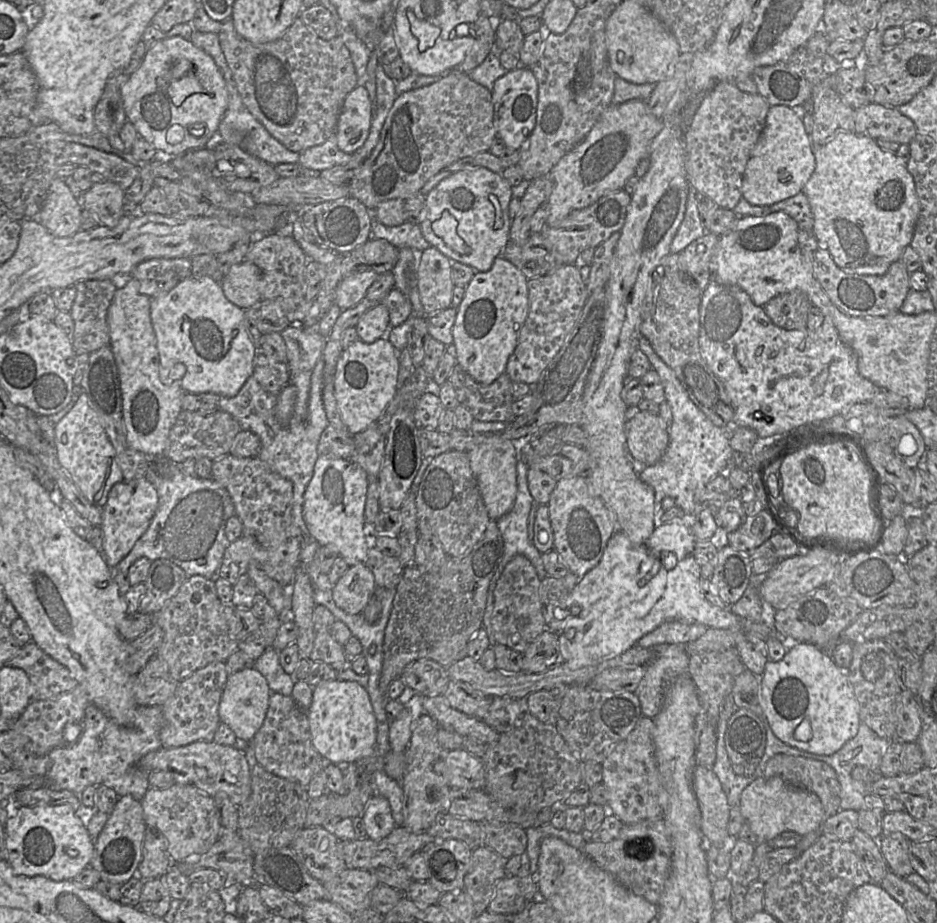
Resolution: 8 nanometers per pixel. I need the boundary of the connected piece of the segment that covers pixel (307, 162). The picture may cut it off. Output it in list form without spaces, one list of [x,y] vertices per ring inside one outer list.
[[[336,134],[331,135],[324,143],[300,152],[298,163],[303,171],[323,170],[348,164],[353,158],[349,153],[342,152],[337,146]]]

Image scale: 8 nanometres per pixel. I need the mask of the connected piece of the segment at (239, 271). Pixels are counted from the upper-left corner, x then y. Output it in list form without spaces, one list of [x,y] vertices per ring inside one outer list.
[[[244,260],[232,265],[220,282],[225,297],[246,310],[262,300],[263,280],[259,268]]]

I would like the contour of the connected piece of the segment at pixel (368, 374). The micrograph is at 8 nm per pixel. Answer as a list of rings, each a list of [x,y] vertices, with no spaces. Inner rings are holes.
[[[383,337],[370,344],[357,339],[343,349],[336,364],[334,395],[340,418],[351,435],[364,431],[380,418],[395,396],[398,372],[398,350]]]

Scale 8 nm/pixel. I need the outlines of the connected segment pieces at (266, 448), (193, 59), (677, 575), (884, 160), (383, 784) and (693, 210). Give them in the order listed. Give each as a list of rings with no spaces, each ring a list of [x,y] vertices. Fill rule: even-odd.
[[[320,359],[311,375],[306,418],[304,420],[296,420],[293,411],[291,420],[285,427],[278,423],[274,414],[278,395],[265,391],[253,375],[248,378],[239,393],[234,397],[228,398],[214,393],[198,395],[200,401],[215,403],[220,410],[229,413],[239,423],[242,431],[246,430],[256,434],[261,442],[261,450],[258,457],[266,462],[273,471],[292,482],[291,535],[299,540],[299,568],[303,570],[314,560],[315,553],[320,547],[306,526],[303,517],[303,496],[313,476],[315,462],[319,456],[317,448],[320,436],[329,425],[322,401],[323,370],[324,361]]]
[[[181,36],[160,40],[148,50],[139,67],[121,85],[120,92],[128,122],[134,125],[140,138],[146,140],[154,147],[157,152],[154,159],[178,156],[186,151],[211,145],[215,140],[229,101],[225,80],[213,58],[202,49],[196,47],[191,41]],[[188,71],[194,73],[202,87],[199,88],[199,93],[189,95],[180,106],[175,106],[168,95],[168,88],[172,82],[182,78]],[[199,127],[204,127],[202,136],[195,137],[190,133],[190,128],[193,128],[194,131],[199,131]]]
[[[686,523],[657,524],[650,537],[641,545],[633,545],[623,531],[615,532],[599,563],[579,579],[567,597],[566,624],[559,632],[555,632],[564,662],[588,666],[616,657],[635,646],[644,635],[670,620],[698,623],[715,629],[741,629],[744,621],[740,617],[730,609],[712,605],[702,592],[701,569],[694,556],[695,543],[696,538]],[[662,551],[670,551],[677,556],[677,565],[673,569],[667,570],[662,565]]]
[[[856,132],[837,133],[832,140],[821,146],[814,147],[814,154],[816,159],[815,170],[805,184],[802,192],[806,194],[810,204],[814,219],[813,232],[820,246],[826,249],[832,256],[836,265],[846,272],[858,275],[884,275],[893,262],[901,260],[904,250],[910,245],[920,211],[915,181],[913,176],[907,170],[907,165],[904,165],[902,159],[895,153],[880,148],[874,138]]]
[[[377,770],[373,773],[372,790],[373,796],[380,795],[388,800],[396,826],[403,826],[405,798],[402,781],[391,778],[384,770]]]
[[[691,188],[687,199],[684,219],[670,246],[671,253],[680,253],[690,243],[704,236],[706,233],[703,220],[698,211],[696,193]]]

